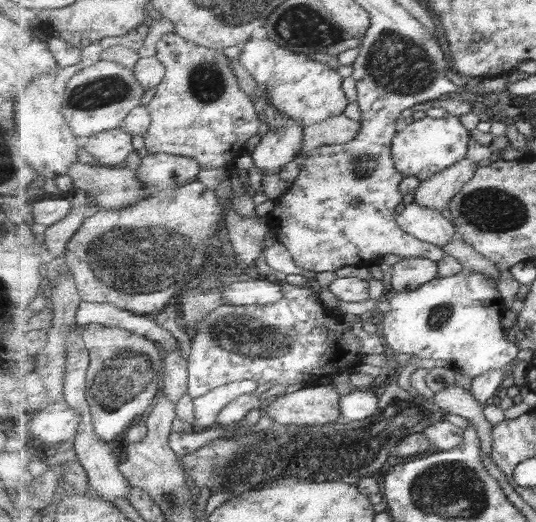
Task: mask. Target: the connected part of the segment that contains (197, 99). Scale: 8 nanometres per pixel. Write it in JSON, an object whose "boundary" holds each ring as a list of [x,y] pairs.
{"boundary":[[[174,31],[164,35],[156,45],[156,54],[166,67],[164,80],[156,87],[156,92],[148,105],[152,124],[144,138],[148,153],[169,153],[181,157],[197,159],[202,169],[231,168],[231,161],[249,154],[245,143],[259,133],[262,119],[257,112],[256,102],[240,88],[240,81],[231,66],[231,58],[223,50],[209,49],[196,45]]]}

